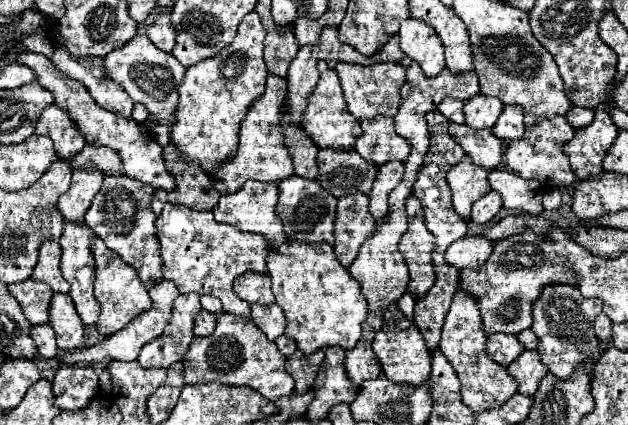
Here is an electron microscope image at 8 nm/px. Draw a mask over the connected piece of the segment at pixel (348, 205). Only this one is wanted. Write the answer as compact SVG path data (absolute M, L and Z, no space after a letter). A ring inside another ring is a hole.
M363 193L343 195L335 217L335 255L347 269L359 253L363 241L375 231L375 219L369 213L369 197Z

